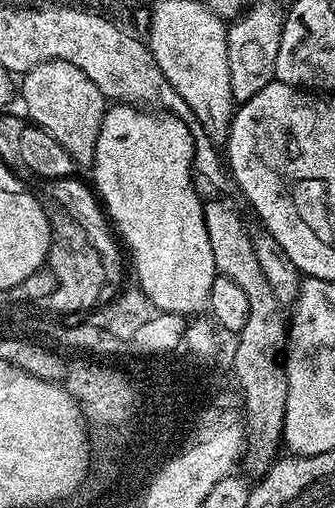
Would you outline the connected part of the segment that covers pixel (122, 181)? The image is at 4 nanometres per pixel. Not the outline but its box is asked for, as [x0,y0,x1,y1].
[91,104,218,316]

